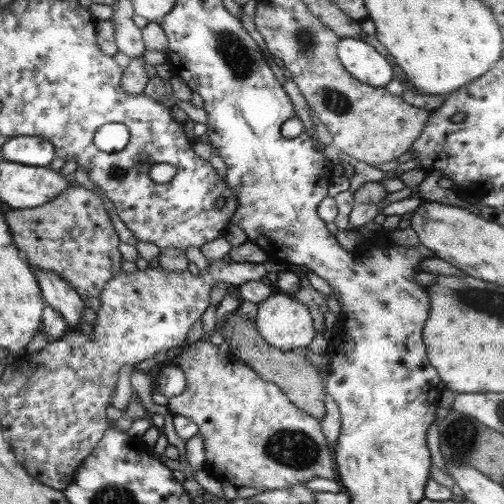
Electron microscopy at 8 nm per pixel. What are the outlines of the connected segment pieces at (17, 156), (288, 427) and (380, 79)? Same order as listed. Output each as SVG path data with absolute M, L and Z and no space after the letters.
M11 137L1 146L1 160L22 166L48 167L54 156L53 145L41 137Z
M207 339L198 340L184 346L179 354L178 367L183 372L186 386L181 394L168 399L166 407L172 415L187 418L197 425L198 434L202 437L202 446L204 447L204 464L206 469L217 481L220 483L229 482L229 484L232 484L237 489L245 486L245 488L255 488L257 491L264 491L282 489L299 483L303 484L311 480L311 478L328 478L329 480L335 480L335 478L337 478L333 460L333 450L328 446L323 437L319 421L308 416L305 412L298 410L284 394L279 391L279 388L277 388L275 384L259 379L258 376L255 375L243 361L237 359L235 355L229 352L225 353L225 355L221 355L219 349L217 349L217 345L213 345Z
M340 39L336 53L343 68L361 84L381 88L395 76L389 62L361 39Z

